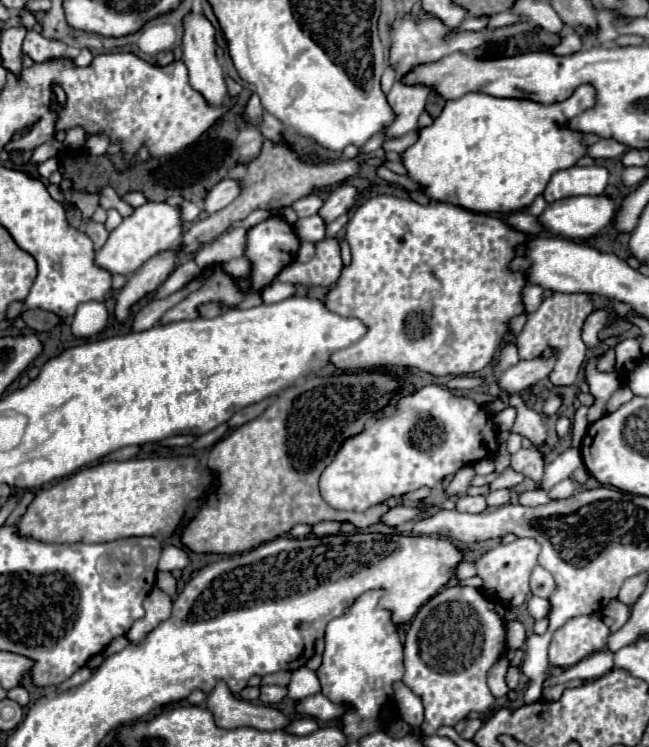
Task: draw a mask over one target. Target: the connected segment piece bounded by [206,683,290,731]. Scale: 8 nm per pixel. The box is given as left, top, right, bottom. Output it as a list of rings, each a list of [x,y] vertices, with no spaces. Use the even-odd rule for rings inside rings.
[[[218,683],[206,699],[208,709],[216,717],[216,725],[224,729],[236,727],[254,727],[260,731],[278,731],[290,725],[290,719],[284,717],[278,709],[256,705],[234,697],[224,683]]]

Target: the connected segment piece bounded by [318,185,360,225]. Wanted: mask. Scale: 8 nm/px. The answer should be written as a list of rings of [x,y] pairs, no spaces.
[[[350,185],[338,187],[338,189],[326,199],[326,203],[322,205],[322,209],[318,211],[318,213],[322,213],[322,221],[326,221],[326,225],[328,225],[328,223],[332,223],[336,217],[340,217],[340,215],[346,213],[348,209],[352,209],[354,203],[358,201],[358,195],[360,195],[360,193],[358,193],[354,187],[350,187]]]

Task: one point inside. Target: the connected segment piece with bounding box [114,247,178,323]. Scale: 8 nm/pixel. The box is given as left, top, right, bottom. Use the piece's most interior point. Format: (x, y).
(153, 273)

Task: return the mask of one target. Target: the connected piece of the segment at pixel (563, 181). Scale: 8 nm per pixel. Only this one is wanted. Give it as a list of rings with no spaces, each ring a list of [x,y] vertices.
[[[600,165],[568,167],[556,171],[544,189],[548,203],[574,197],[574,195],[600,195],[608,185],[608,171]]]

